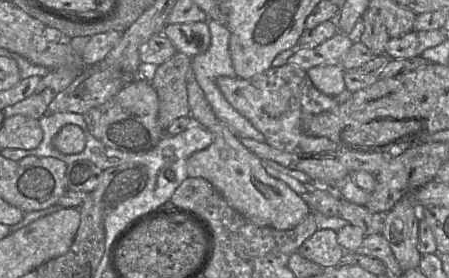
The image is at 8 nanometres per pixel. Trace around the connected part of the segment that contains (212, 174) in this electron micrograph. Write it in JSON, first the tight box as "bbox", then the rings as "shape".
{"bbox":[186,66,310,230],"shape":[[[191,66],[186,89],[190,116],[214,136],[209,147],[193,153],[187,159],[188,177],[203,178],[210,182],[233,209],[258,226],[290,230],[300,224],[310,214],[309,206],[288,185],[268,175],[260,158],[245,148],[240,139],[217,118],[197,83]]]}

